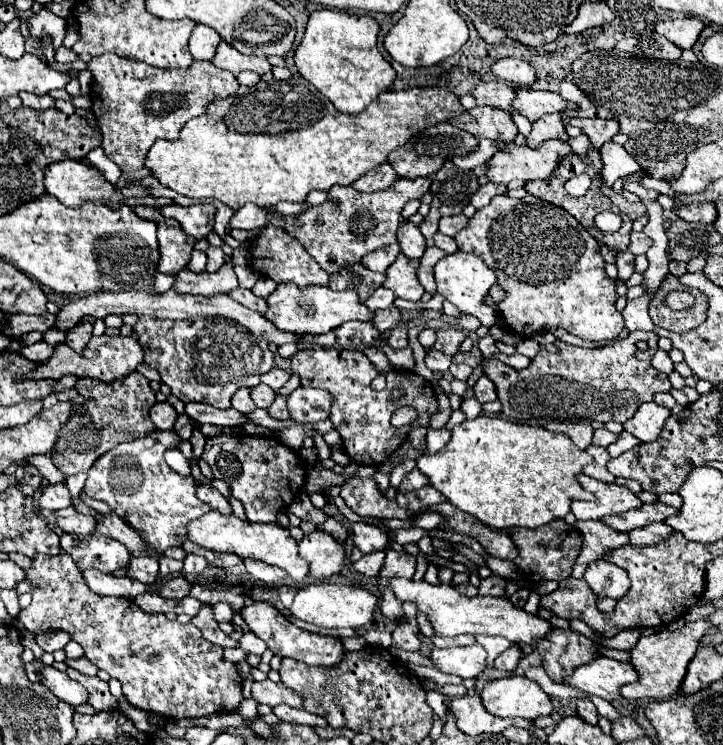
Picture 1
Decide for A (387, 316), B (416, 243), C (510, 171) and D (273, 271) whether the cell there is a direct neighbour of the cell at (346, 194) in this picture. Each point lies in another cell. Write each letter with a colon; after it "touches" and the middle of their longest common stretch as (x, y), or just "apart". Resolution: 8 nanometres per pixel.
A: apart
B: touches (396, 231)
C: apart
D: touches (301, 245)

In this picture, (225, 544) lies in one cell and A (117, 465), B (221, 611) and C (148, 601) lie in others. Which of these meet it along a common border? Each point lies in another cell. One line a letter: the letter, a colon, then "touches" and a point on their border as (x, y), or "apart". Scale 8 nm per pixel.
A: touches (193, 520)
B: apart
C: apart

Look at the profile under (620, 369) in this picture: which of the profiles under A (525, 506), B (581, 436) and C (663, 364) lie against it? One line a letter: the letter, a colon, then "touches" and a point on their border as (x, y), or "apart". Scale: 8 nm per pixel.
A: touches (510, 419)
B: touches (568, 421)
C: touches (654, 367)

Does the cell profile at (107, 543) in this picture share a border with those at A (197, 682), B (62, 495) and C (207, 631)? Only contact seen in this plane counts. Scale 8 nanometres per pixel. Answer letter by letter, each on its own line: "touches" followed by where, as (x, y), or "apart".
A: touches (71, 559)
B: apart
C: apart

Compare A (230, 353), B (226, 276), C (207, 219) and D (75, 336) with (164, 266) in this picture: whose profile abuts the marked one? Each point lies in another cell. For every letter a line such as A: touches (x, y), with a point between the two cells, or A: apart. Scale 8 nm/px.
A: apart
B: touches (180, 269)
C: touches (178, 224)
D: apart

